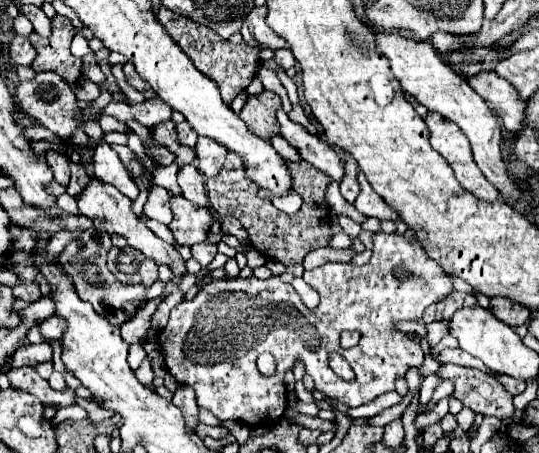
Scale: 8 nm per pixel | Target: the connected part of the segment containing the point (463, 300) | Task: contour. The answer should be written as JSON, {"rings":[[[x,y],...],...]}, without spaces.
{"rings":[[[453,291],[447,298],[443,300],[445,305],[442,316],[444,320],[450,320],[456,310],[460,308],[470,307],[478,305],[477,299],[472,294],[464,292]]]}

